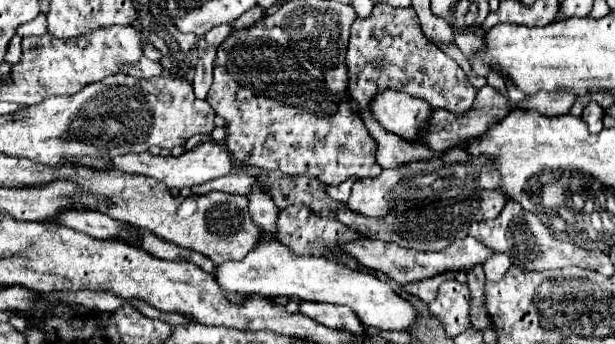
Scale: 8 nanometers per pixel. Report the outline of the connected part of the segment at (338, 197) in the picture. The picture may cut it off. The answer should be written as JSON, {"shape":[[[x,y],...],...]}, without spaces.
{"shape":[[[344,181],[342,185],[328,185],[326,193],[328,197],[332,197],[332,201],[342,201],[346,203],[346,197],[350,197],[350,189],[352,189],[354,181]]]}

